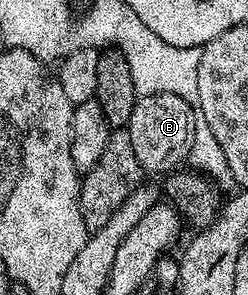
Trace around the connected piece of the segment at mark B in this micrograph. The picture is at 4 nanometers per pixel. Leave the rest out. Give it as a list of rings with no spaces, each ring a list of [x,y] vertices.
[[[157,92],[137,97],[128,131],[136,150],[136,162],[140,162],[143,173],[169,174],[189,161],[194,141],[194,110],[195,105],[184,102],[180,94]]]

